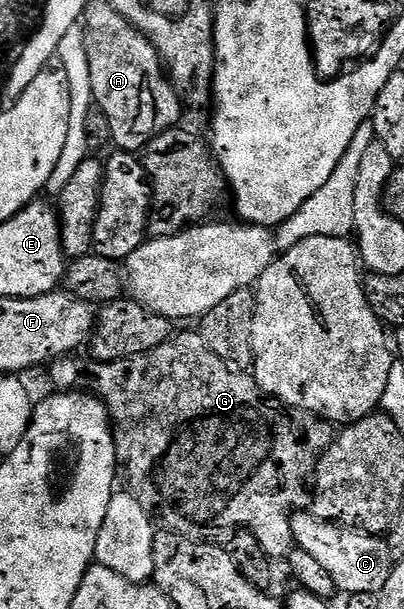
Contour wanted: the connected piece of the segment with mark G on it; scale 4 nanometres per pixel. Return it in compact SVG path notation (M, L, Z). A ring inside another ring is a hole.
M194 331L194 333L175 332L164 343L160 343L160 347L119 361L87 360L85 356L83 356L84 358L78 356L80 355L59 357L49 366L53 388L58 391L89 390L106 404L114 431L114 447L118 456L118 465L121 472L122 469L126 472L125 488L134 496L136 503L140 503L140 507L144 507L144 511L148 511L151 518L163 530L178 533L192 541L206 543L217 538L214 537L217 533L226 535L231 531L246 529L252 535L256 535L256 539L260 539L260 547L269 558L286 559L288 557L291 549L295 548L290 515L301 510L305 506L302 505L305 501L307 504L311 500L314 469L317 467L319 459L322 458L323 451L334 442L336 436L335 426L331 422L327 421L325 417L319 417L317 413L309 413L307 409L292 409L272 399L270 394L259 387L258 381L253 375L227 365L224 359L220 359L220 355L211 351L204 343L201 332L198 331Z

